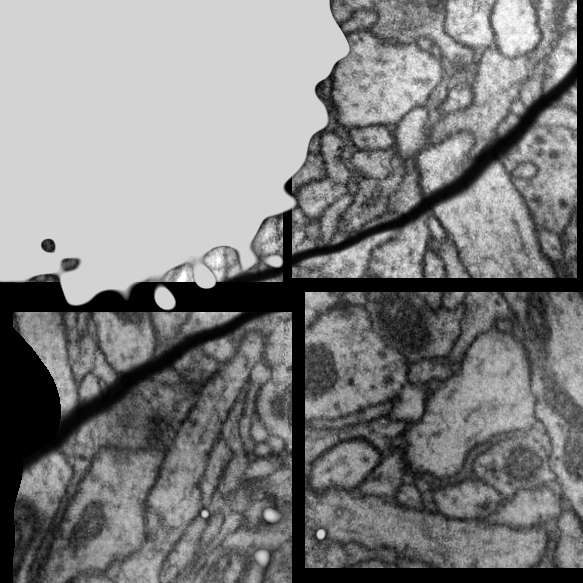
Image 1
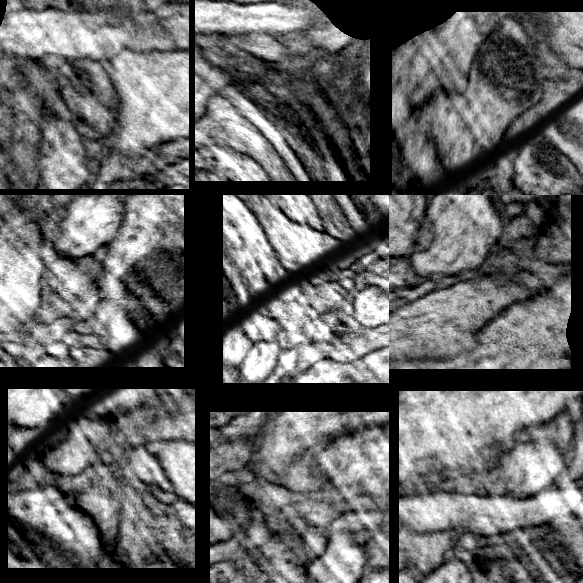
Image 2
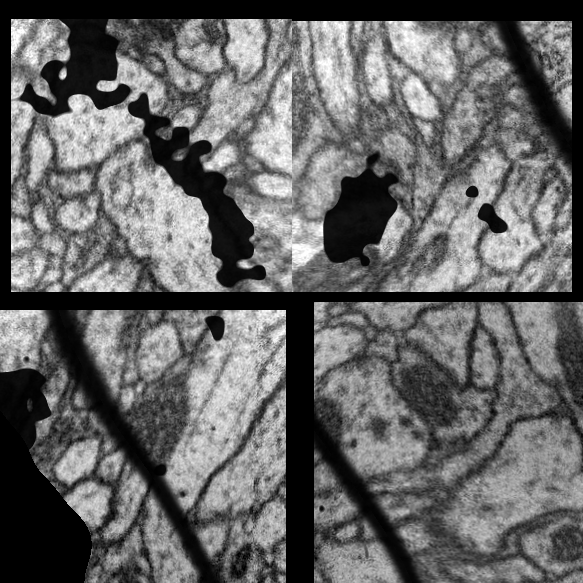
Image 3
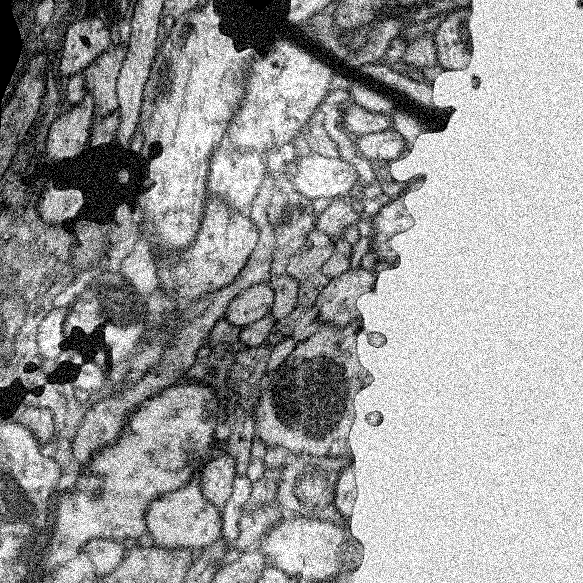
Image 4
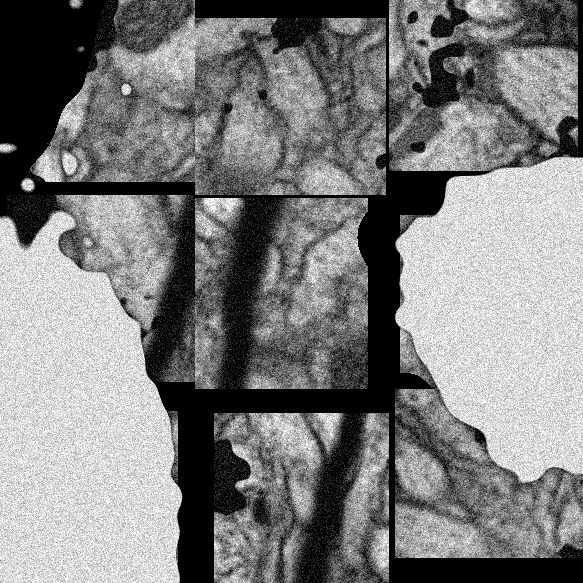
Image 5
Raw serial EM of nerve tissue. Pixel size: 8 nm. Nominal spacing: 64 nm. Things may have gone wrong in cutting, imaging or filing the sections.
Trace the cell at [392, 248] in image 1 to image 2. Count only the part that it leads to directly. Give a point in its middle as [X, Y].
[308, 252]

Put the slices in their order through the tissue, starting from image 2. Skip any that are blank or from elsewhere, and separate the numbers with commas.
2, 4, 5, 3, 1

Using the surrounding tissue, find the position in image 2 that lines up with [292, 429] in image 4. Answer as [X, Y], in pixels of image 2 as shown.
[127, 311]

